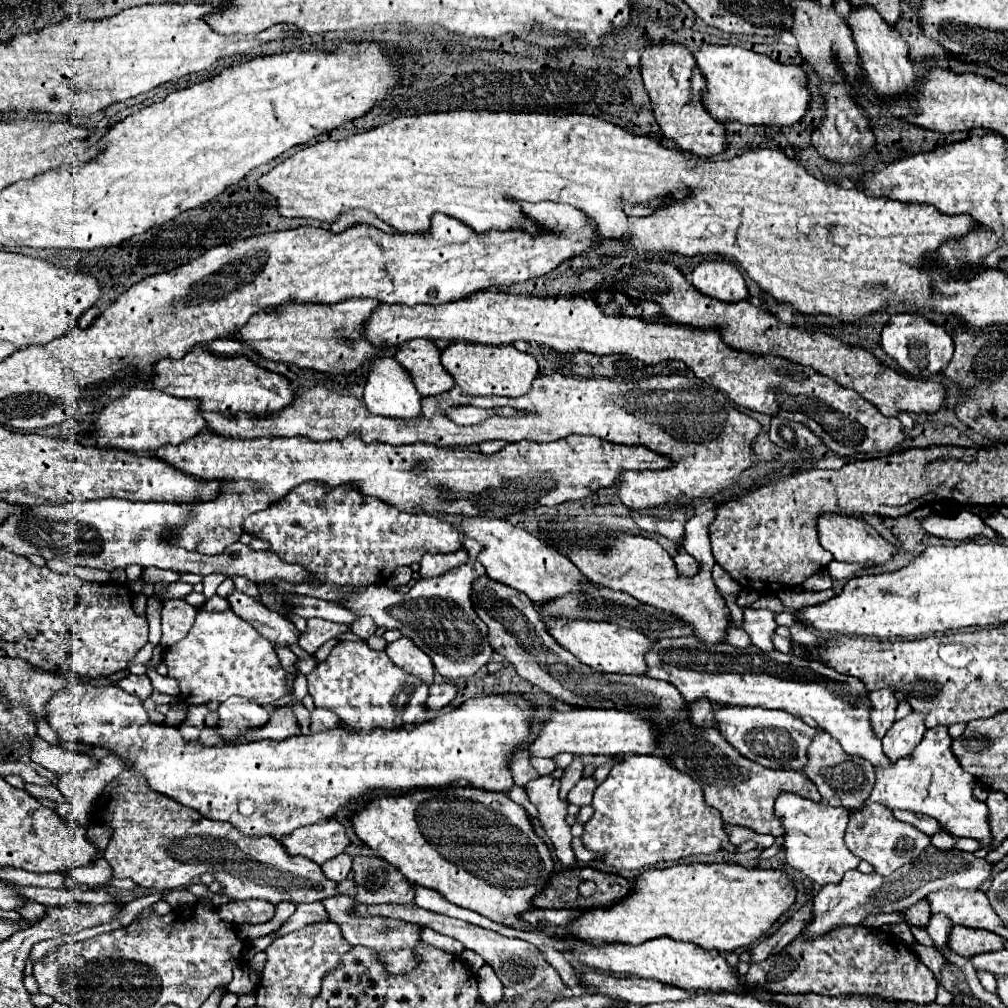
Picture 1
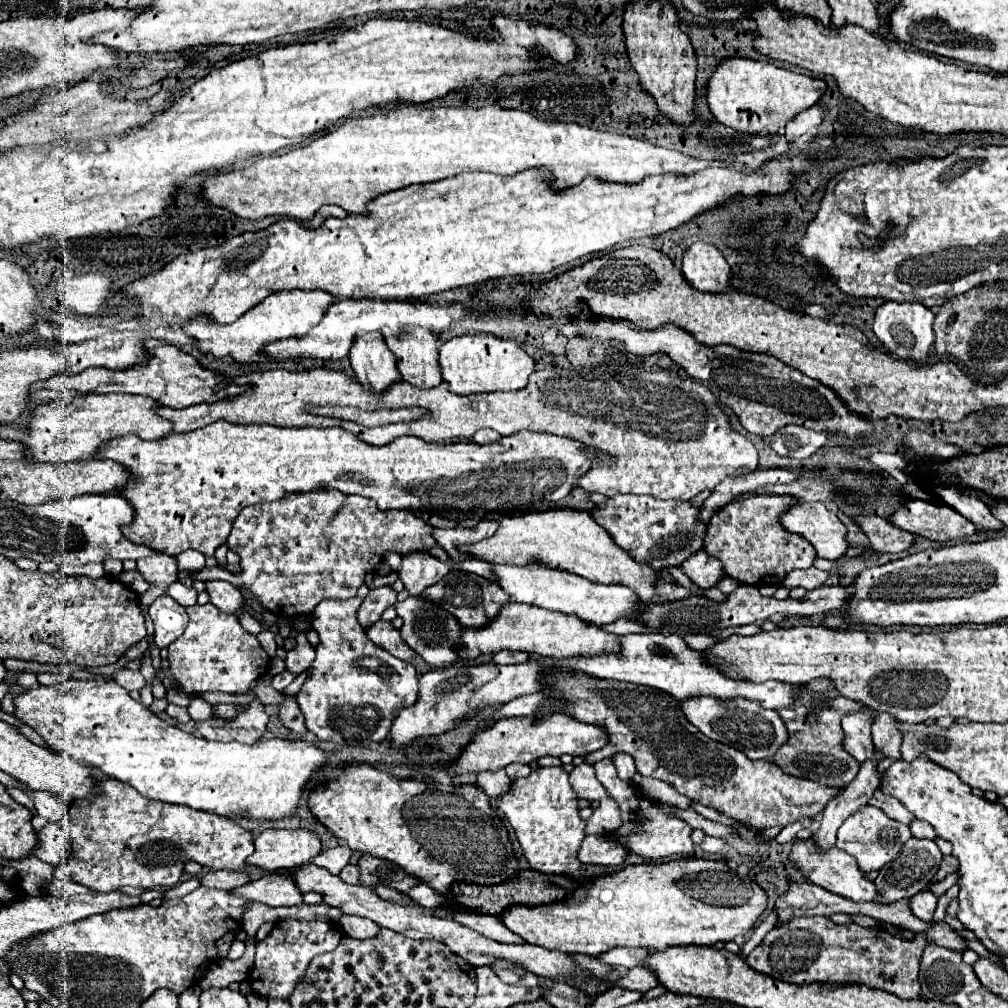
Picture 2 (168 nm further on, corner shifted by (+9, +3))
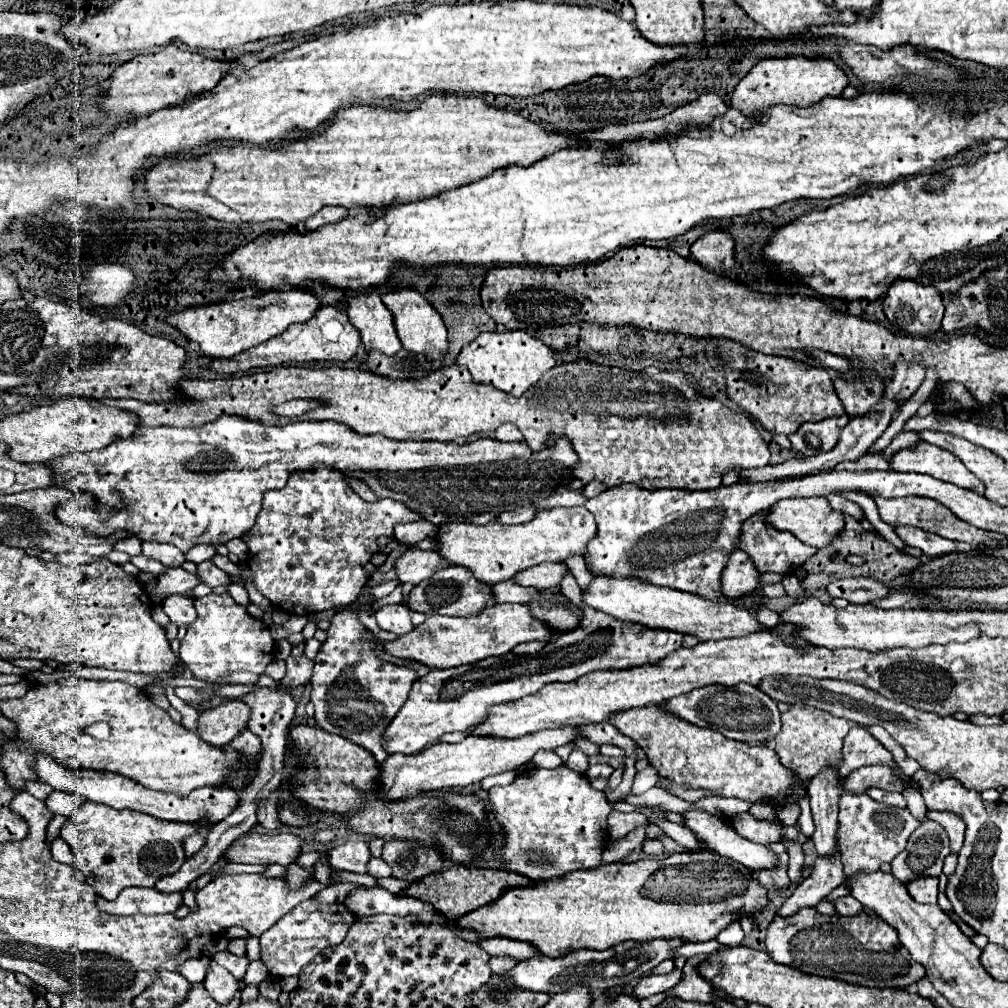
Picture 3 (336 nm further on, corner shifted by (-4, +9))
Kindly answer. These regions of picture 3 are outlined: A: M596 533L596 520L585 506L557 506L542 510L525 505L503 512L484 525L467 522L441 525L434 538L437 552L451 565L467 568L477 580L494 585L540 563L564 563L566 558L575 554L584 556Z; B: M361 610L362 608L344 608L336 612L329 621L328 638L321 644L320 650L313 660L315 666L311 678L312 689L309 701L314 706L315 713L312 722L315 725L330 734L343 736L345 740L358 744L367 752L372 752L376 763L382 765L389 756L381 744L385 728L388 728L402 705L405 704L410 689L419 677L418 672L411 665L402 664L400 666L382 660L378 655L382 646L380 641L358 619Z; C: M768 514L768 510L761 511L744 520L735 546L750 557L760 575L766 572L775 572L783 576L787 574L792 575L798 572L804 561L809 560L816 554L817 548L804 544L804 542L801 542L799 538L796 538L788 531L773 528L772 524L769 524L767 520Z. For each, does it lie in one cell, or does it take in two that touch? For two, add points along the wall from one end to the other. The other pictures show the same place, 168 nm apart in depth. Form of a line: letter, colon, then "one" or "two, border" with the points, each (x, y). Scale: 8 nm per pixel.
A: two, border (536, 508), (533, 516), (523, 523), (504, 524), (496, 520)
B: one
C: one

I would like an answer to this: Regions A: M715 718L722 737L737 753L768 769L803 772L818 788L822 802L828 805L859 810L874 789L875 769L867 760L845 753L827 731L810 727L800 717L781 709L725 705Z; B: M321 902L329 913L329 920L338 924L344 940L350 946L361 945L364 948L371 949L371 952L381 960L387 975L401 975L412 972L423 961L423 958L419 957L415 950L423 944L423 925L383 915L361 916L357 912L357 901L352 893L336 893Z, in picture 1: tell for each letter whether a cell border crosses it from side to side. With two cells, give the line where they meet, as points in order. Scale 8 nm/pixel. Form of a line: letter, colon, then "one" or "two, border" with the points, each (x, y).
A: two, border (820, 729), (807, 746), (808, 762), (803, 771)
B: one

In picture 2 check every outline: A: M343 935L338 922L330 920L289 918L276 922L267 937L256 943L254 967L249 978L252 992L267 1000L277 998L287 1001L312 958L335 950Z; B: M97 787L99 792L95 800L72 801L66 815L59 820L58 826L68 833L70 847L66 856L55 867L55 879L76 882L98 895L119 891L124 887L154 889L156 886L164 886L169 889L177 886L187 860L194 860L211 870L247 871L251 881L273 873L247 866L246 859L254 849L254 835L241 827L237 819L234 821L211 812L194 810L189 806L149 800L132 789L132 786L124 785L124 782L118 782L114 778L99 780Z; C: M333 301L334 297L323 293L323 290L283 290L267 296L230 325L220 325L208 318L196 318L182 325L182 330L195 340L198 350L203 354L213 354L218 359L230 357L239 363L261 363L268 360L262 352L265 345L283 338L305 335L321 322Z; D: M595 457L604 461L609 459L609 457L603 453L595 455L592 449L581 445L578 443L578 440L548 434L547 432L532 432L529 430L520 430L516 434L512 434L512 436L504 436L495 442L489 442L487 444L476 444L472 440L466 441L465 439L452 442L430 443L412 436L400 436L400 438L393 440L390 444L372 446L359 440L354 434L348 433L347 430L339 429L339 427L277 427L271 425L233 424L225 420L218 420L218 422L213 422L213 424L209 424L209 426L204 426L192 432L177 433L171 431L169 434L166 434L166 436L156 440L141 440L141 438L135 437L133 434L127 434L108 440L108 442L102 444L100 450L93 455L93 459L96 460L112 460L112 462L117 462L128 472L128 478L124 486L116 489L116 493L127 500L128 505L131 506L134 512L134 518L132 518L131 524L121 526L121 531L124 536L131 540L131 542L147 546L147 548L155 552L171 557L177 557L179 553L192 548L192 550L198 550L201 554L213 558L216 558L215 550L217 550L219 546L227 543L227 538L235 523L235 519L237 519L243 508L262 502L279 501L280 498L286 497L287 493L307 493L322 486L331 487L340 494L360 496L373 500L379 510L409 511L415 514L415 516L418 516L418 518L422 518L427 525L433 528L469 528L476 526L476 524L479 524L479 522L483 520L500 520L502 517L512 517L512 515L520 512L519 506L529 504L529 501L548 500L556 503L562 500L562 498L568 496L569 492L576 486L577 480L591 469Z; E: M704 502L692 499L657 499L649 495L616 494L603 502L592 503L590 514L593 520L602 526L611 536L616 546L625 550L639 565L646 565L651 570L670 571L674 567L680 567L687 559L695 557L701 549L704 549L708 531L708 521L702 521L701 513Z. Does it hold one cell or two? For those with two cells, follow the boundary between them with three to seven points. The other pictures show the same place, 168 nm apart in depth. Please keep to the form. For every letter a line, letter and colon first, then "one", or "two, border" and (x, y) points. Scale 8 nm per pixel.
A: one
B: one
C: one
D: one
E: one

